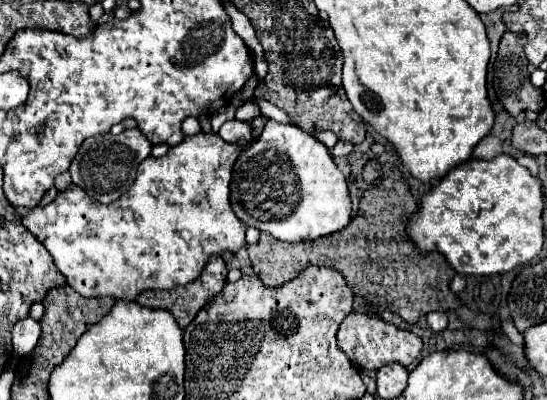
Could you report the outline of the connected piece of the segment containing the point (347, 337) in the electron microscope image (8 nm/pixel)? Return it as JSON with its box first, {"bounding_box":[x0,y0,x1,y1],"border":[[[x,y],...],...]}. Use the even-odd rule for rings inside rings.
{"bounding_box":[337,312,423,370],"border":[[[351,312],[337,333],[339,348],[347,354],[347,358],[361,370],[379,370],[387,362],[399,362],[403,366],[409,366],[415,358],[419,358],[423,350],[423,342],[417,334],[409,330],[401,330],[377,316],[363,314],[363,312]]]}

